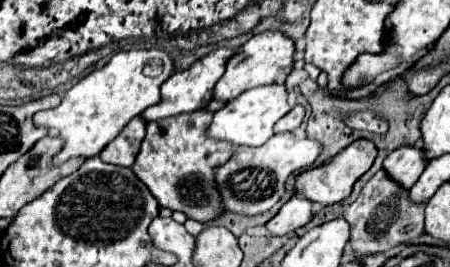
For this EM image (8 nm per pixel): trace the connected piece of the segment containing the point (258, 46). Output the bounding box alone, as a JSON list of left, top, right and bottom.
[215,31,295,101]

